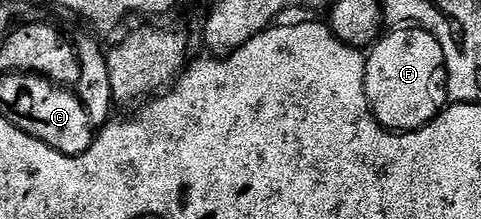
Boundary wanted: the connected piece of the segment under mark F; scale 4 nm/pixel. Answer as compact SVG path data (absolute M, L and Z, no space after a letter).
M419 25L398 26L390 31L379 37L367 53L365 96L384 128L414 131L434 120L449 101L444 50L432 33Z

